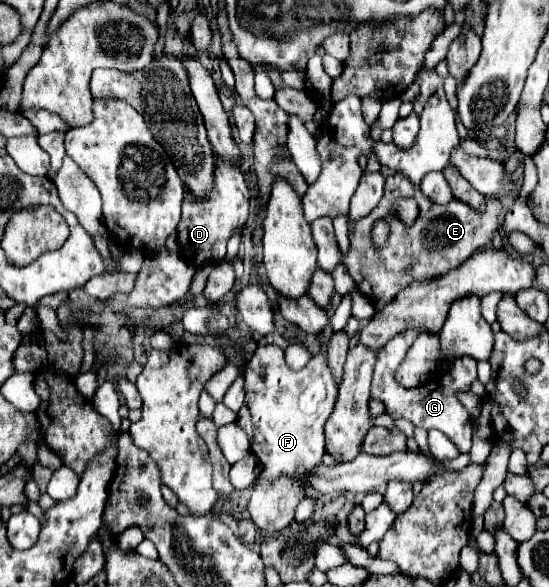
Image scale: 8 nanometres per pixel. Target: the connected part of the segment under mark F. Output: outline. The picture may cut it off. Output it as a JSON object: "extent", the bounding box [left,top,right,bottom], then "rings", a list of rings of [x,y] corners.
{"extent":[237,345,337,531],"rings":[[[259,345],[255,355],[248,362],[247,371],[243,377],[245,380],[245,407],[237,413],[237,423],[247,431],[251,451],[261,459],[265,465],[265,471],[259,475],[257,485],[253,487],[253,495],[249,499],[247,509],[251,507],[251,521],[261,529],[261,531],[281,531],[293,521],[293,513],[297,503],[303,499],[303,487],[301,479],[323,461],[325,455],[325,433],[323,425],[329,419],[335,399],[337,399],[337,389],[335,381],[331,377],[331,371],[327,367],[327,359],[319,353],[313,357],[301,371],[293,371],[287,367],[283,349],[277,345]]]}

